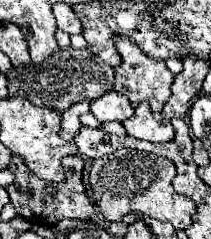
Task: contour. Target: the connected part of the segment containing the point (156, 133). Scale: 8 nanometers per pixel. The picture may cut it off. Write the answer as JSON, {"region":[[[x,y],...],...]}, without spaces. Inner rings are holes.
{"region":[[[141,103],[135,109],[135,115],[123,121],[123,125],[127,133],[137,139],[165,143],[175,137],[175,129],[171,127],[171,121],[167,121],[167,117],[163,117],[161,113],[153,113],[149,109],[149,103]]]}

